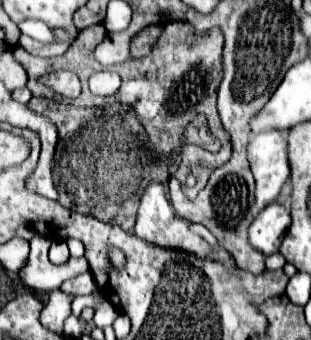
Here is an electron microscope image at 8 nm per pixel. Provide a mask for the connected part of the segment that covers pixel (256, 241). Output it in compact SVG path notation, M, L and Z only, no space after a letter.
M272 203L266 209L262 209L252 221L248 229L248 241L254 249L260 249L264 255L274 255L280 249L280 241L288 225L290 213L282 205Z

